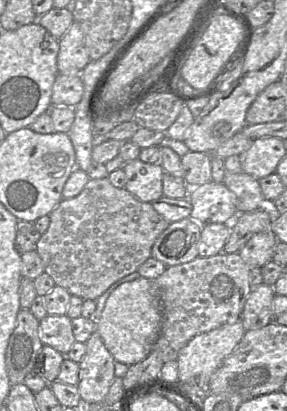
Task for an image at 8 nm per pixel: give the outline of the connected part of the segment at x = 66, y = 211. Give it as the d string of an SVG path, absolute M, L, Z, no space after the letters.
M108 177L101 179L89 179L83 190L77 196L69 199L62 199L61 202L52 210L49 217L49 227L47 231L41 235L36 248L36 252L41 258L44 272L53 279L55 285L66 289L71 295L81 297L83 300L96 300L116 281L133 272L136 272L138 268L151 257L153 244L159 235L168 227L170 223L173 223L168 222L164 217L162 217L153 208L151 202L143 202L125 188L117 188L113 186Z

